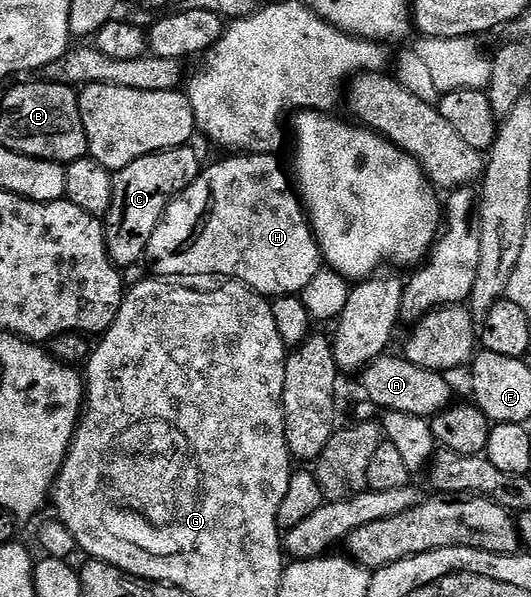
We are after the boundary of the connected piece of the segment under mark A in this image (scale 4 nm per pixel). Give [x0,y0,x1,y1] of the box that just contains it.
[361,352,452,420]

